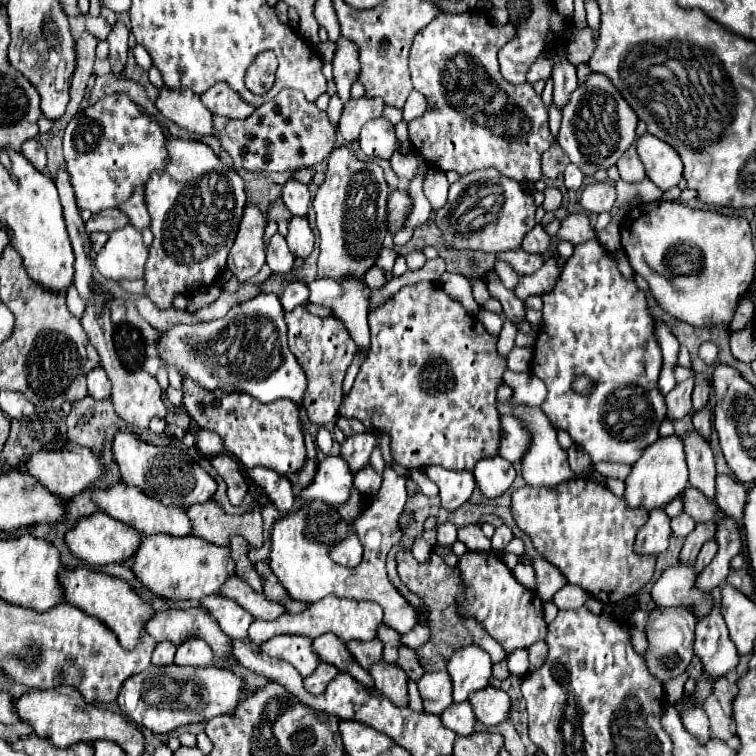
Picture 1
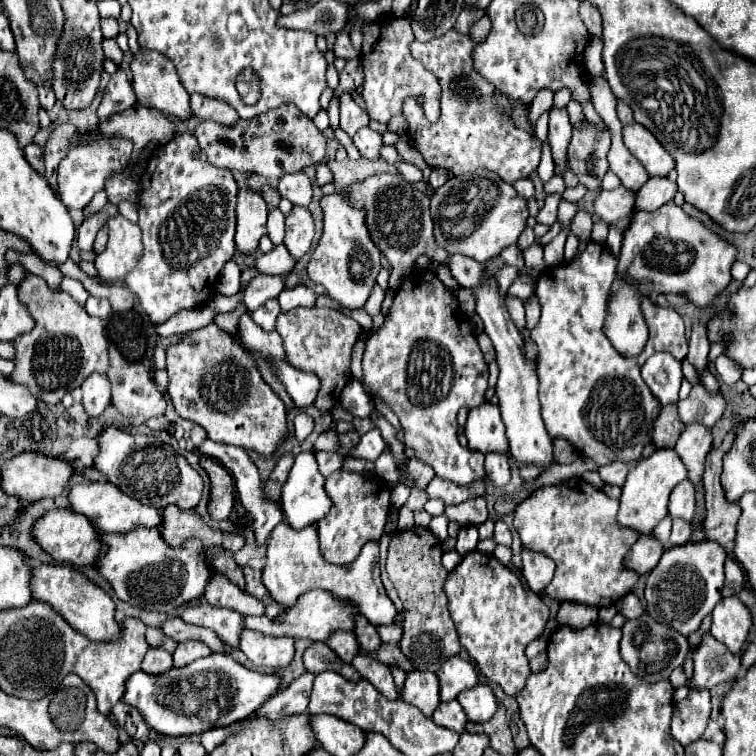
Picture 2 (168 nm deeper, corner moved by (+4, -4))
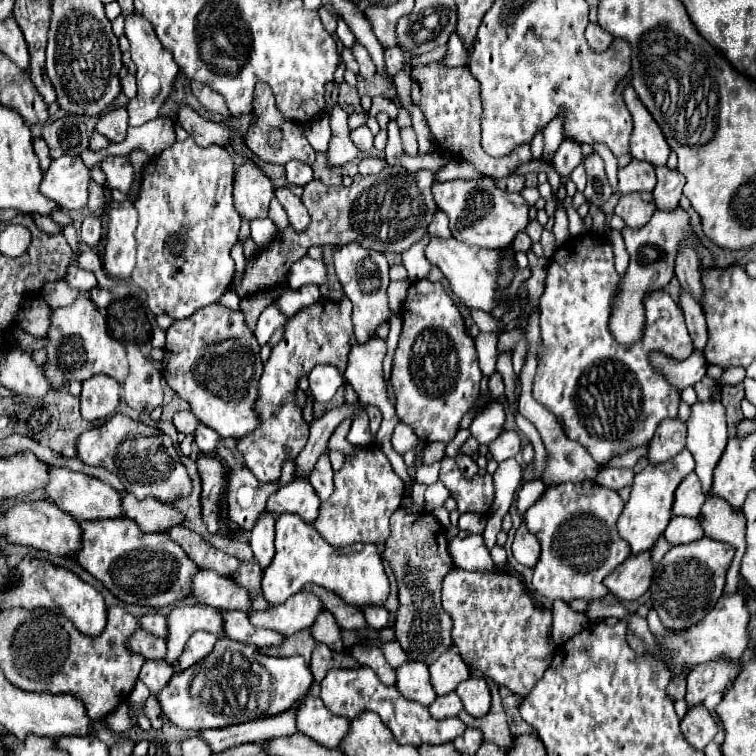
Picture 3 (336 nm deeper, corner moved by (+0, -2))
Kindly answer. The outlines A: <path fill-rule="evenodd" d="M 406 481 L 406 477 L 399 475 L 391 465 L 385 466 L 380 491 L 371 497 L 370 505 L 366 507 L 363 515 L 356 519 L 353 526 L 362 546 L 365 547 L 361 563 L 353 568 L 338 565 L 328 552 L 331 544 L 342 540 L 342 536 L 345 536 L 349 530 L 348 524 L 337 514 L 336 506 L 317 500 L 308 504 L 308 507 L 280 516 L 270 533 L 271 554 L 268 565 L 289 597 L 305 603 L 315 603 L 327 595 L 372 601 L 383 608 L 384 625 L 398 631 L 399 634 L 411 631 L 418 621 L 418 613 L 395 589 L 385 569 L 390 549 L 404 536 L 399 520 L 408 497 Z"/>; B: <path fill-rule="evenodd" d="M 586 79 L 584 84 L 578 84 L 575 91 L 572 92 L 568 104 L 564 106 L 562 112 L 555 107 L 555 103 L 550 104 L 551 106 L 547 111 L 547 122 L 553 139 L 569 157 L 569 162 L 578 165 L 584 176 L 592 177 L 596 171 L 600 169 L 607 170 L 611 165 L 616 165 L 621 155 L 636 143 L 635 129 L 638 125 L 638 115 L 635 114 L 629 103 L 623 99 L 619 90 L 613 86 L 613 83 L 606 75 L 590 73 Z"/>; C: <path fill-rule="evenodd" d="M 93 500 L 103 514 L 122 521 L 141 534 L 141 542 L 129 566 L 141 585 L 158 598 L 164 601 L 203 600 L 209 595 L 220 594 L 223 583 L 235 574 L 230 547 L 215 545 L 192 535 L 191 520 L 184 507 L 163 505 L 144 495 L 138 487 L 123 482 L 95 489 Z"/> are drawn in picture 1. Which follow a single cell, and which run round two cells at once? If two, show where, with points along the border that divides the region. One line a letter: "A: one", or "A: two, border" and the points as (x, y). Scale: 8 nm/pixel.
A: one
B: two, border (562, 112), (559, 127), (556, 141)
C: two, border (190, 534), (175, 536), (167, 532), (158, 532), (142, 536)

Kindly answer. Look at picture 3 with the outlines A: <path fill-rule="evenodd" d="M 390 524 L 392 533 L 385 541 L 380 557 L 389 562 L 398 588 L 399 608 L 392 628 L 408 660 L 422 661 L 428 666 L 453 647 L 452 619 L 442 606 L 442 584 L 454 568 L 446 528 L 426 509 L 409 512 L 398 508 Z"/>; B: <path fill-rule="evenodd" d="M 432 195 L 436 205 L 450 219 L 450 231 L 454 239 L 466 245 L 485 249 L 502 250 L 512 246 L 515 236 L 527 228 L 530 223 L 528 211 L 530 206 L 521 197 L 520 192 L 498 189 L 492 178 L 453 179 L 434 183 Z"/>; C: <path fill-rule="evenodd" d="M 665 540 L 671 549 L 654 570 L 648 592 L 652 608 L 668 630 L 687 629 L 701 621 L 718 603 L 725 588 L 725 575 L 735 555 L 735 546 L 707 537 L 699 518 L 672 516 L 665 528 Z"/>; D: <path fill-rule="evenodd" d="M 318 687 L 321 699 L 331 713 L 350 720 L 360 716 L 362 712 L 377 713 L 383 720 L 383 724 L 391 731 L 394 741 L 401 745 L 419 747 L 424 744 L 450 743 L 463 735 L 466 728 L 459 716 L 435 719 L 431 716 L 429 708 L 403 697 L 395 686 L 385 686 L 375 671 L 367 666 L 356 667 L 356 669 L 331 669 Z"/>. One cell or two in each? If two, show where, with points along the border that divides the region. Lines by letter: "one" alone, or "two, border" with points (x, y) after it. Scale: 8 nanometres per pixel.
A: one
B: one
C: two, border (706, 536), (690, 543), (672, 546)
D: one

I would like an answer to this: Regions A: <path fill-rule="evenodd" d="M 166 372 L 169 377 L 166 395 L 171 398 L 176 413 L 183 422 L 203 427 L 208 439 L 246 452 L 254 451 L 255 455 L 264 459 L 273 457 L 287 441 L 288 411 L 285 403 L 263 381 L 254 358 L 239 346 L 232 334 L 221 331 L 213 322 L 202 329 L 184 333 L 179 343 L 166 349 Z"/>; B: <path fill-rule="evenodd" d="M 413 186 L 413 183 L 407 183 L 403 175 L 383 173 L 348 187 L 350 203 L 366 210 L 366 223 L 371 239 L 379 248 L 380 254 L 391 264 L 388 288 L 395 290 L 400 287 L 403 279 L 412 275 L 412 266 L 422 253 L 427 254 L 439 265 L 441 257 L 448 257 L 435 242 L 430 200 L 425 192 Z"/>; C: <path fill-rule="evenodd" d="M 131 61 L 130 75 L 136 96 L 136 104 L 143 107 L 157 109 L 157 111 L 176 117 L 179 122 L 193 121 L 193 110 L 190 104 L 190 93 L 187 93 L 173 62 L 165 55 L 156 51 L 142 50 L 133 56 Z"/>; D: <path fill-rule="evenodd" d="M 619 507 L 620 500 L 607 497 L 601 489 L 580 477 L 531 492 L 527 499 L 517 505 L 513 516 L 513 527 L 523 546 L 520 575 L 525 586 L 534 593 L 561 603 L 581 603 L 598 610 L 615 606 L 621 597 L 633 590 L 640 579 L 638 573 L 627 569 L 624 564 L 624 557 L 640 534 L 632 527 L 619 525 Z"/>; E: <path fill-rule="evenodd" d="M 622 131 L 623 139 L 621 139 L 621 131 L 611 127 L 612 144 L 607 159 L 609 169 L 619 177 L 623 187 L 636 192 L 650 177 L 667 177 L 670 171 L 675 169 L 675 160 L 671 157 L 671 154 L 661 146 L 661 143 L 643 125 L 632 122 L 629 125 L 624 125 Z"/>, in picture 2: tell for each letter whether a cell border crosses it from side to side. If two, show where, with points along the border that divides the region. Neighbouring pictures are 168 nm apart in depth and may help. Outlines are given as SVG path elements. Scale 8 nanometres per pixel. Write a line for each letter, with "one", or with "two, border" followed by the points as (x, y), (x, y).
A: one
B: one
C: one
D: two, border (523, 548), (530, 548), (544, 554), (554, 562), (554, 572), (543, 591), (544, 594)
E: two, border (623, 139), (622, 143), (624, 146), (649, 177)

